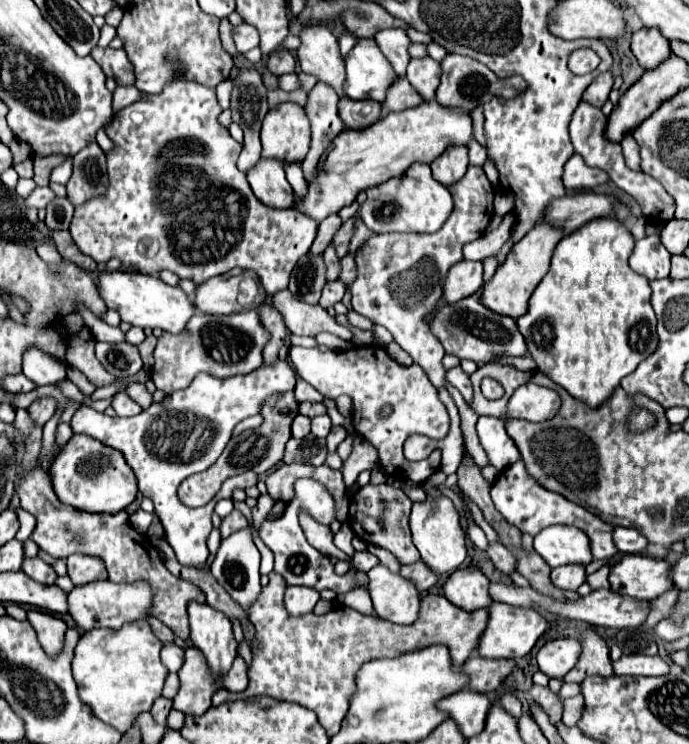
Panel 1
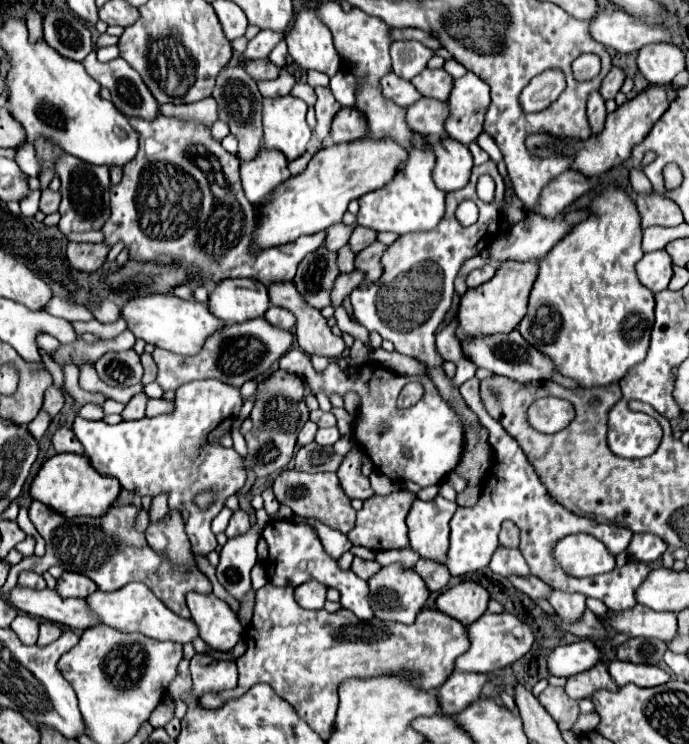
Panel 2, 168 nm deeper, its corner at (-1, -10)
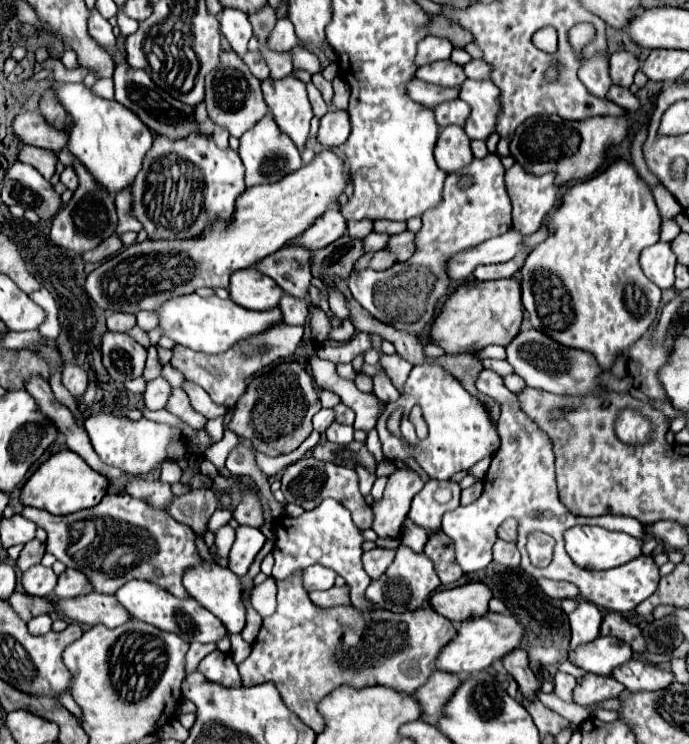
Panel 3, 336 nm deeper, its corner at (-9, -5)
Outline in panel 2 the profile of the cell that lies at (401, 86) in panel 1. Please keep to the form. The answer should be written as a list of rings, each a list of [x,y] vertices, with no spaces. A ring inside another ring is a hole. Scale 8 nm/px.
[[[420,98],[412,106],[406,108],[406,124],[410,130],[424,134],[428,138],[444,136],[444,120],[448,116],[446,102],[434,98]]]

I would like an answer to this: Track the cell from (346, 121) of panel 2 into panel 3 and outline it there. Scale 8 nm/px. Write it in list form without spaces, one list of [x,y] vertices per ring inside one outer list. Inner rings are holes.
[[[328,111],[322,119],[320,119],[320,129],[318,129],[318,143],[324,149],[336,149],[340,147],[350,135],[350,121],[348,121],[348,113],[346,111]]]

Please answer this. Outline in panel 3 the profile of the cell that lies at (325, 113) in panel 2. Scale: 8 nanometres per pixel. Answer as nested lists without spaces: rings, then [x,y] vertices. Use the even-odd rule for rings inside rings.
[[[316,73],[314,77],[312,77],[312,83],[318,87],[318,91],[322,93],[322,97],[324,97],[324,101],[326,103],[330,103],[332,101],[332,83],[330,81],[326,81],[324,77],[322,77],[322,73]]]

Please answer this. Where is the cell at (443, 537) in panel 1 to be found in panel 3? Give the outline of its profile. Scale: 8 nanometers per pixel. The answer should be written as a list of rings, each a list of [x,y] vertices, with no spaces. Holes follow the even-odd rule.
[[[430,479],[412,499],[408,517],[426,531],[438,531],[442,515],[460,505],[460,485],[456,481]]]

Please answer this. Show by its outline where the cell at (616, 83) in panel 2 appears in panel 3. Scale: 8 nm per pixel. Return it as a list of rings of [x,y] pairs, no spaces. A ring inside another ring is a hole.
[[[618,51],[610,57],[610,77],[614,85],[620,87],[630,87],[634,73],[640,69],[640,61],[636,55],[628,51]]]

